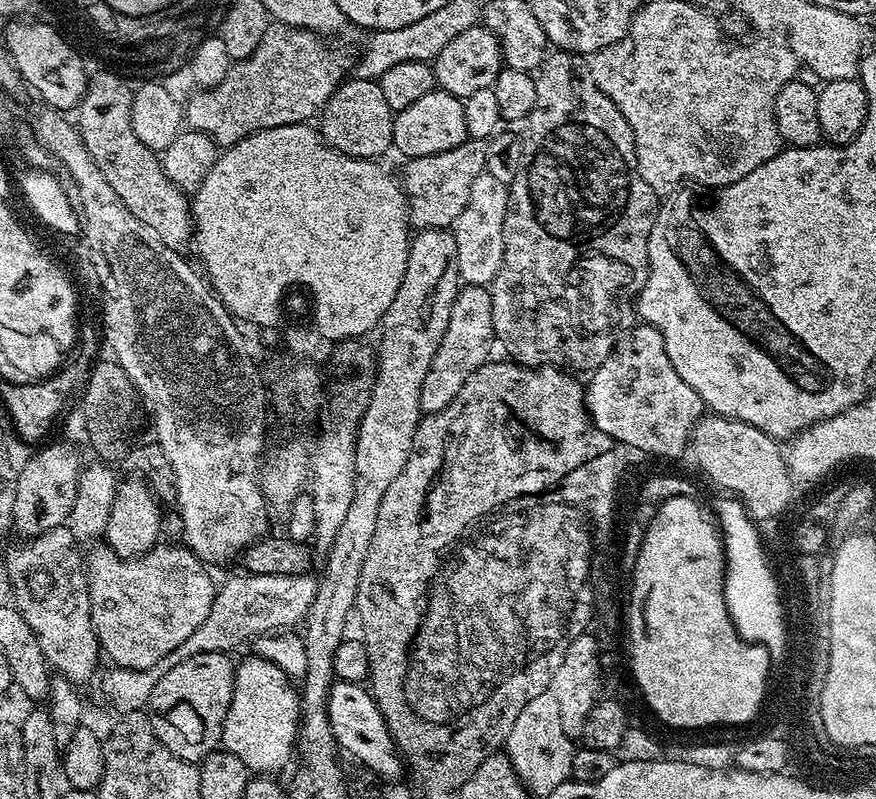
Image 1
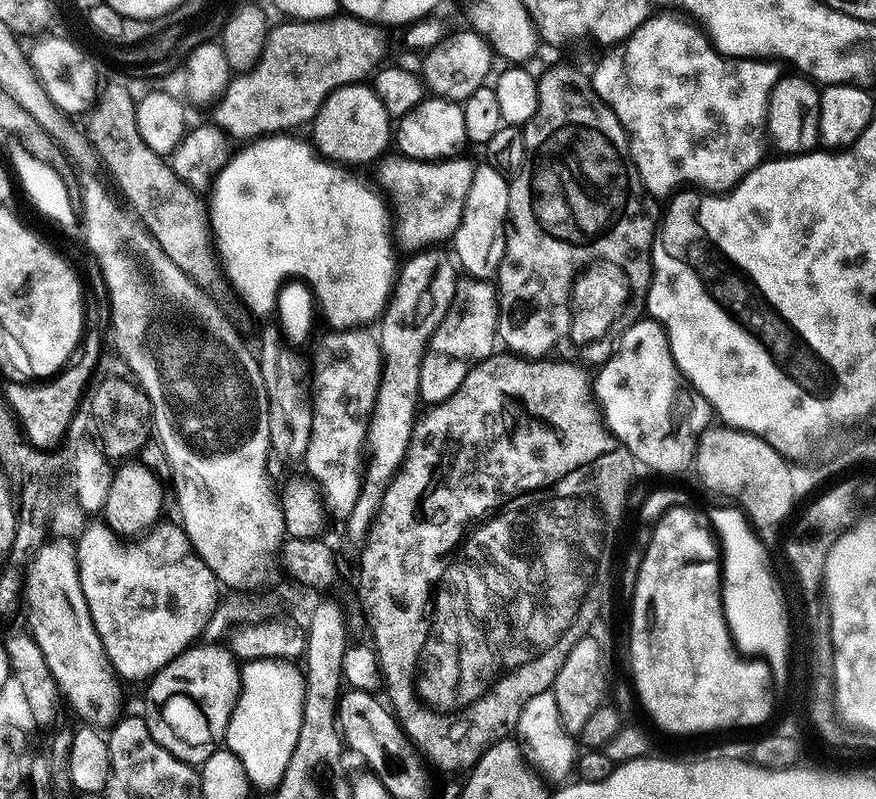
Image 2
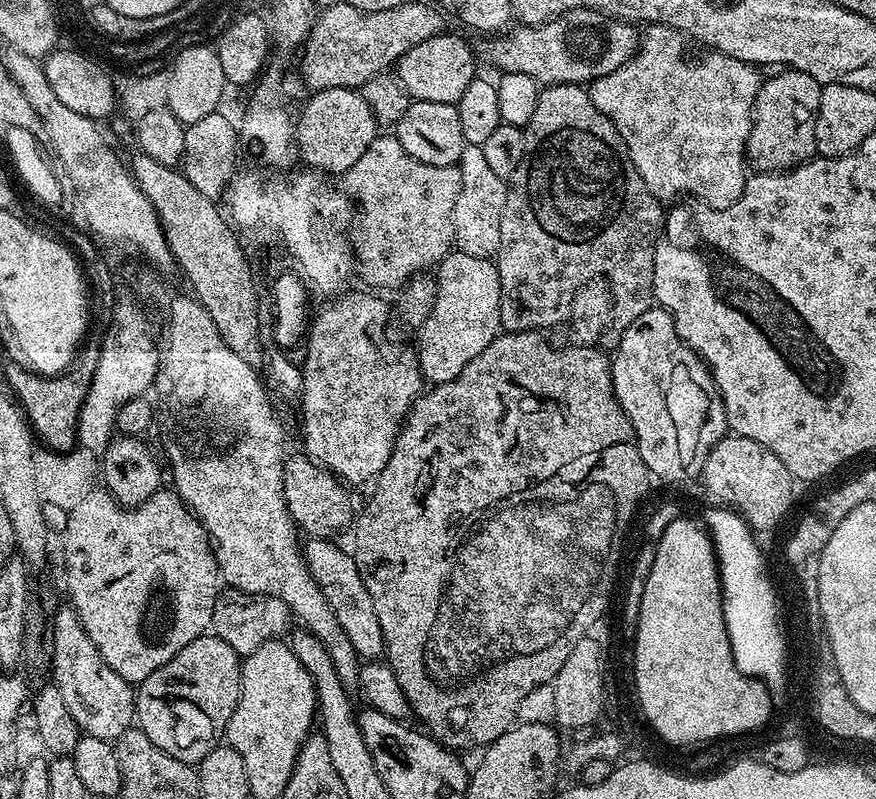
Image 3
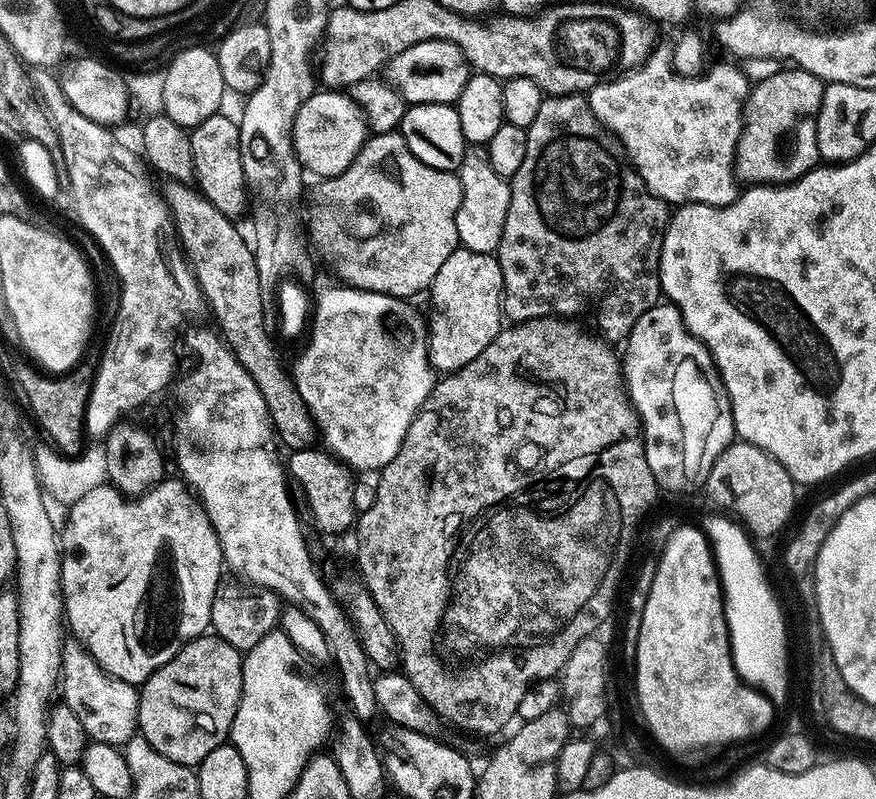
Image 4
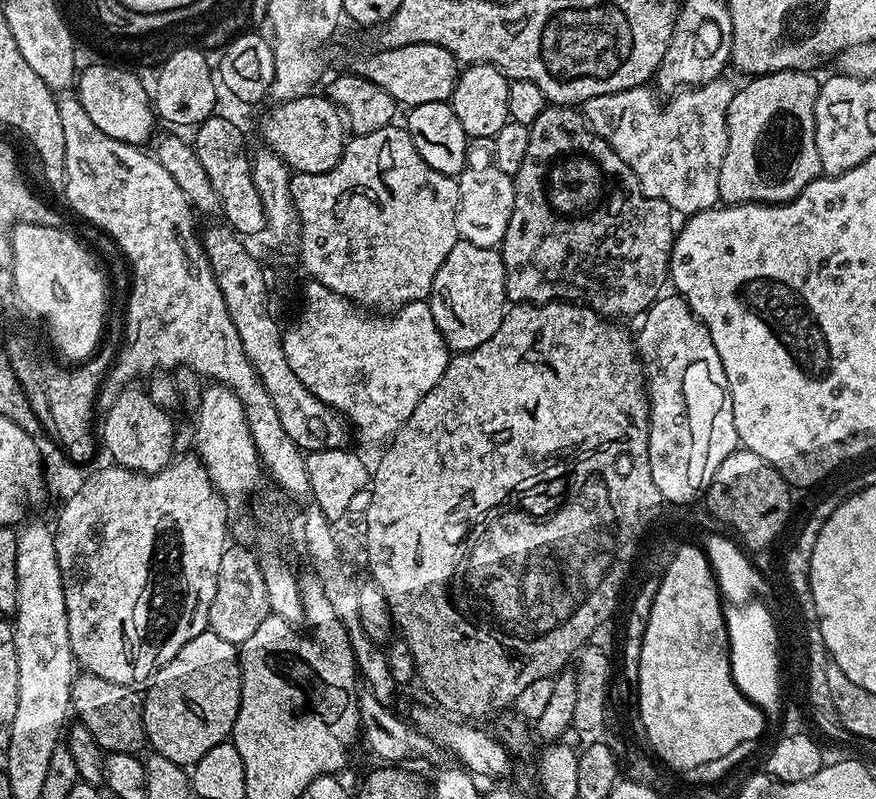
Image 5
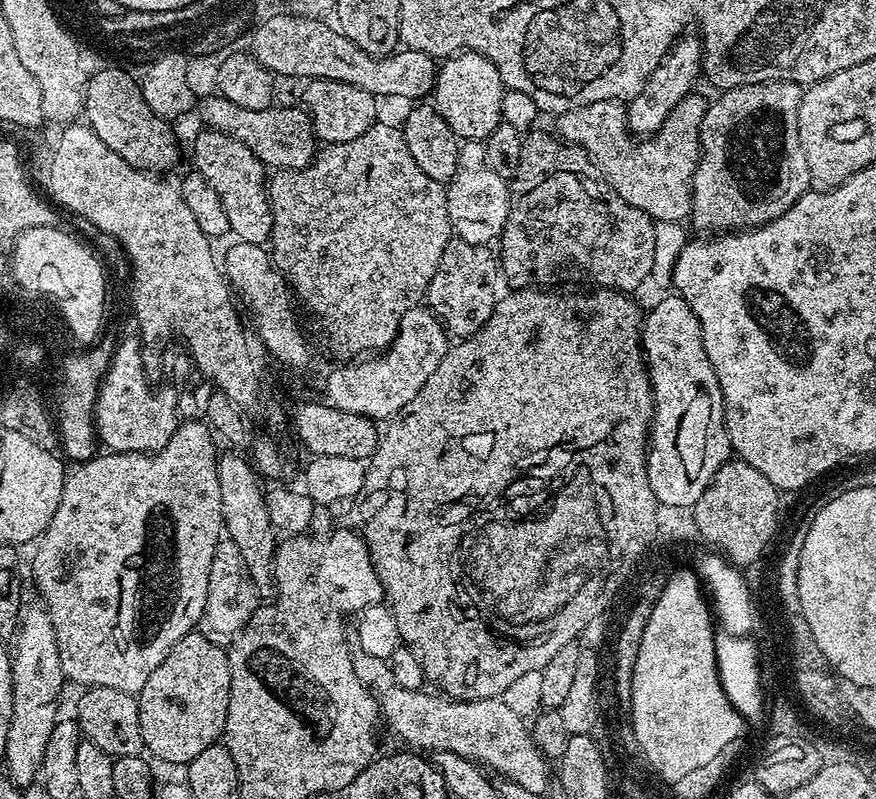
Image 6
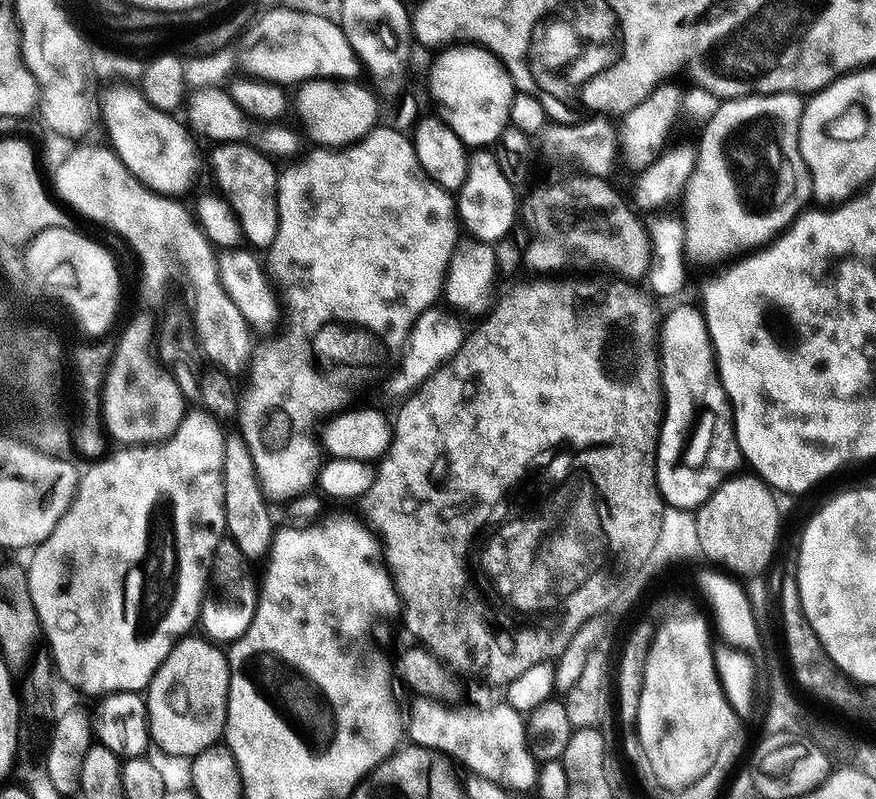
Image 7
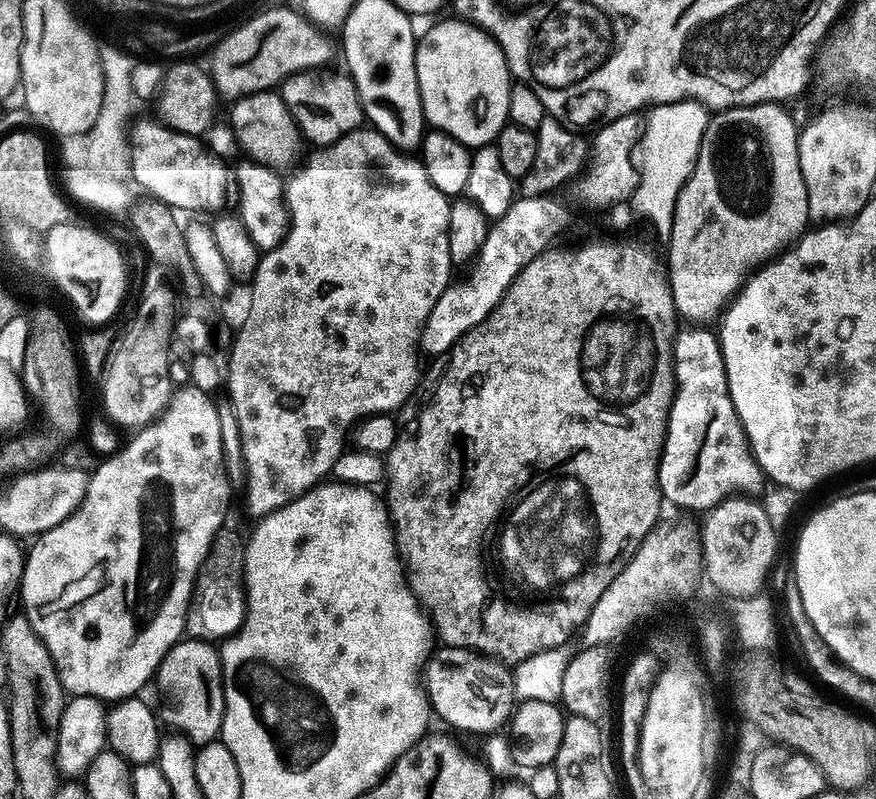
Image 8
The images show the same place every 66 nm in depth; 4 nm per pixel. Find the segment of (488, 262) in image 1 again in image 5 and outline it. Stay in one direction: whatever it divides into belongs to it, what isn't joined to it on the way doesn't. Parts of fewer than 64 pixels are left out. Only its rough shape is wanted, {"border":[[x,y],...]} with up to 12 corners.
{"border":[[473,151],[461,170],[456,231],[483,248],[504,241],[513,177]]}

